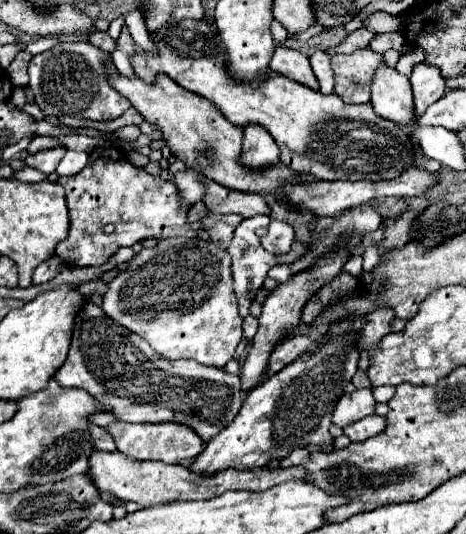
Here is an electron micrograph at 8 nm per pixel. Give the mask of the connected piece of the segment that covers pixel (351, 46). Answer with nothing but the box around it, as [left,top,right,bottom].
[327,27,375,55]

